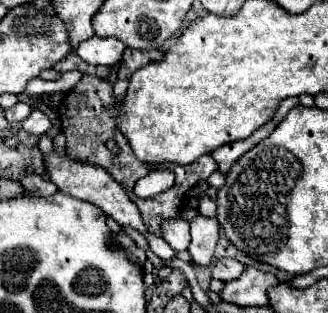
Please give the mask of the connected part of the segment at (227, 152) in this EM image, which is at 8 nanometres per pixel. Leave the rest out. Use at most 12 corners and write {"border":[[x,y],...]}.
{"border":[[274,121],[252,137],[212,151],[220,173],[226,175],[248,149],[268,137]]}

